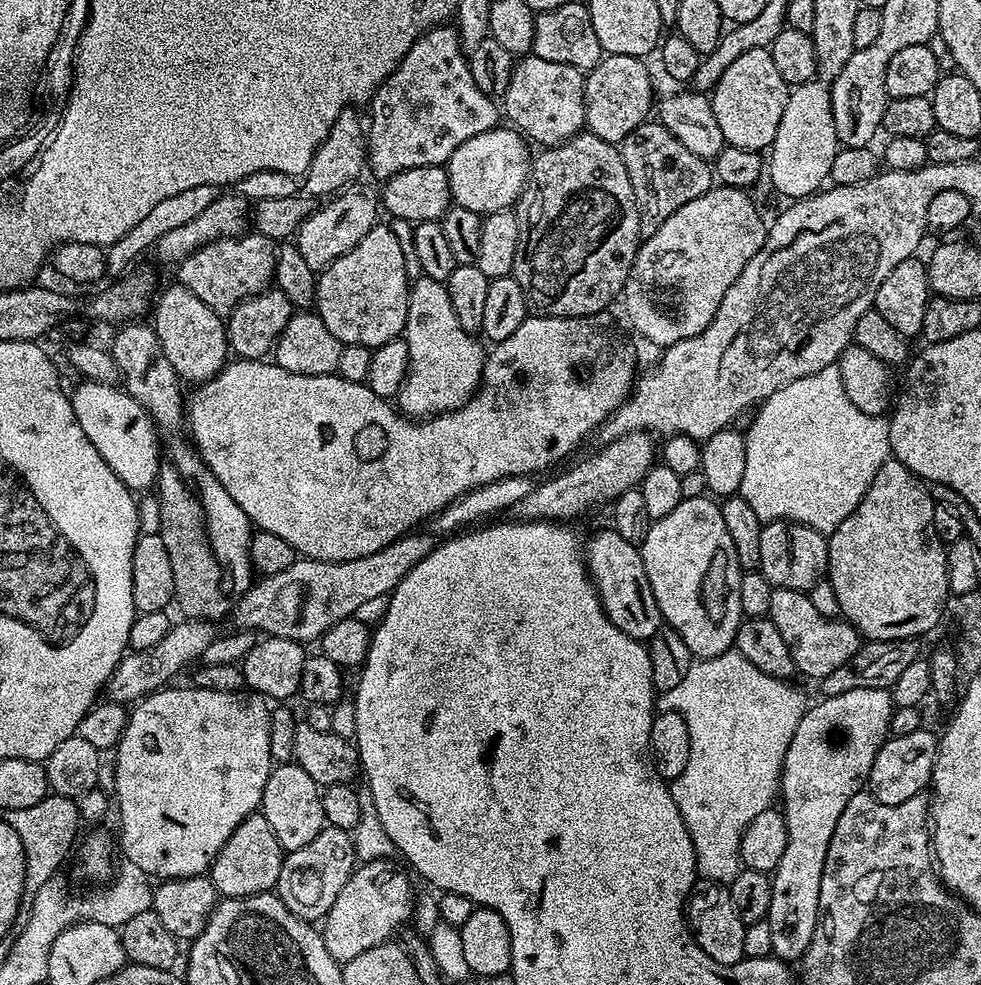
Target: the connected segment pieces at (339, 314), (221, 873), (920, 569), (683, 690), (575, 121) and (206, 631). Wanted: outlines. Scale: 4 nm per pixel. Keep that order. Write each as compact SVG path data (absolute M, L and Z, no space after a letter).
M346 254L334 261L316 277L314 311L326 322L326 330L340 340L341 345L357 344L373 349L397 339L406 326L410 264L382 264L382 272L346 272Z
M259 810L251 812L234 830L234 834L226 838L226 846L222 846L214 858L210 875L217 893L224 898L235 898L272 892L278 882L285 855L278 838L274 838L274 830L270 830L270 822L266 822L264 813Z
M890 458L874 474L874 482L870 482L870 490L858 502L854 514L827 537L826 579L834 586L840 616L853 624L865 641L920 638L939 622L940 615L945 615L950 597L948 554L946 545L934 534L933 503L929 485L902 462Z
M729 650L717 656L693 659L682 682L678 682L674 690L659 693L659 711L682 714L682 718L686 718L686 730L690 730L690 759L686 762L686 770L671 781L670 787L678 814L690 834L690 842L694 842L696 863L702 866L705 880L716 880L718 876L719 883L731 885L732 879L742 871L740 843L746 826L754 822L762 810L773 807L777 799L786 750L806 711L804 696L794 685L762 674L762 670L741 652Z
M531 54L523 57L515 65L510 84L502 97L502 112L508 115L507 123L523 134L533 145L553 148L555 144L574 138L579 132L585 131L584 115L584 77L574 66L562 66L562 62L546 62L546 58L538 58Z
M184 618L181 621L181 624L173 623L169 627L166 638L162 638L162 642L157 642L155 646L150 646L150 650L129 651L122 657L114 674L108 679L107 699L128 706L133 702L143 700L151 692L159 692L169 682L175 681L172 679L186 664L193 661L195 663L202 654L202 650L206 650L206 646L210 646L210 642L218 639L217 625L213 621L191 618Z

